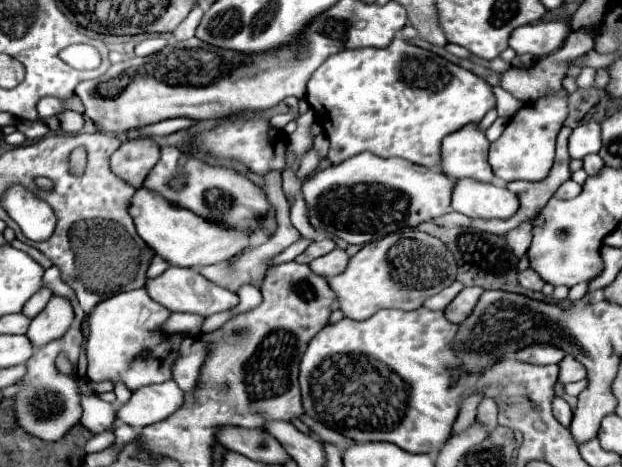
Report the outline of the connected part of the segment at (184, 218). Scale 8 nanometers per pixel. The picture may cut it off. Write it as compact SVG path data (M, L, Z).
M142 186L134 192L130 198L128 212L134 220L134 226L138 230L138 236L158 254L162 256L170 266L186 266L186 268L202 268L210 264L218 264L224 260L230 260L232 256L240 254L250 242L248 234L244 230L236 230L224 224L216 224L210 220L204 220L202 216L194 214L188 208L174 206L168 202L162 194L148 190Z

